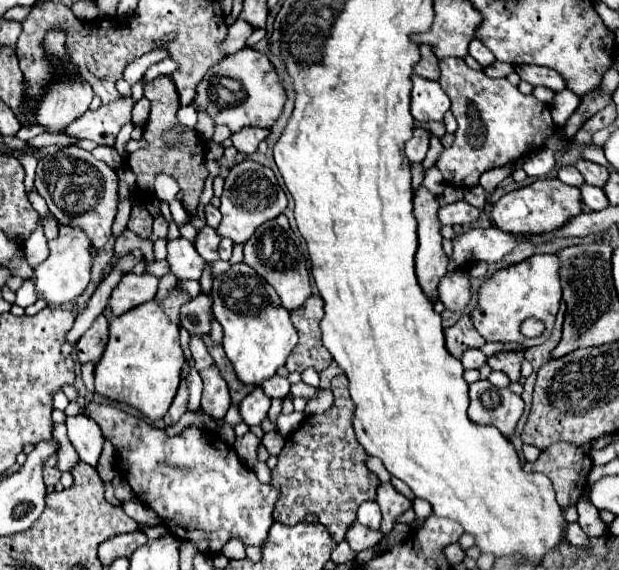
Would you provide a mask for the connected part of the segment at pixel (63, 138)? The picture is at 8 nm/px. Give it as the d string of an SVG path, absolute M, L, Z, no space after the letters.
M65 133L61 135L37 135L35 139L29 139L27 145L31 147L49 147L49 145L57 145L57 143L63 143L63 145L73 145L76 144L77 140L72 137L67 137Z

